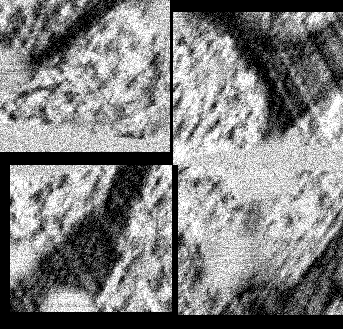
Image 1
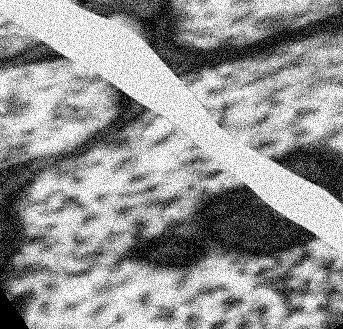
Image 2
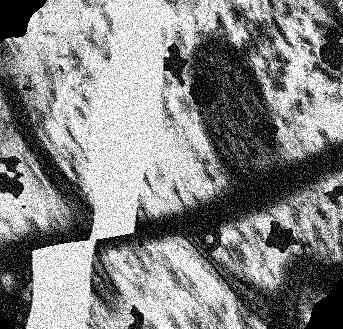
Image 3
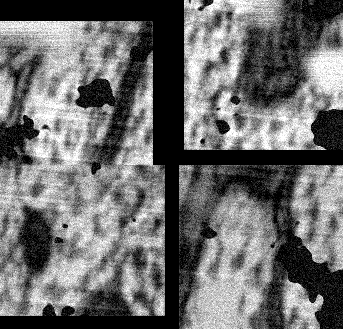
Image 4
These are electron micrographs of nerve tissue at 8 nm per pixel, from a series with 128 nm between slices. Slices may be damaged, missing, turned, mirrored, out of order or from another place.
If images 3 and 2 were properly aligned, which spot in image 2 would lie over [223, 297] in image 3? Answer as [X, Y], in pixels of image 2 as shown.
[7, 160]

